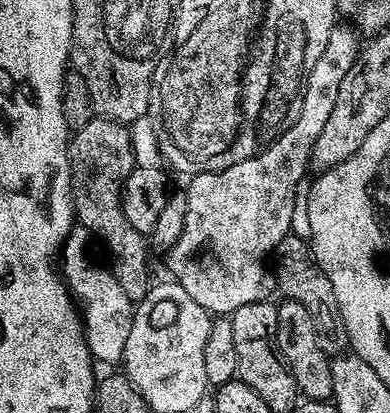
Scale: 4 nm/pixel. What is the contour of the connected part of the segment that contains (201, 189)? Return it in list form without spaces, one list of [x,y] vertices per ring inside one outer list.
[[[336,26],[329,37],[329,42],[325,45],[325,49],[321,52],[321,57],[317,57],[313,69],[307,75],[307,81],[303,85],[303,100],[301,101],[301,109],[299,115],[291,126],[284,130],[282,135],[276,139],[270,140],[262,149],[250,155],[247,159],[239,159],[233,165],[229,165],[220,171],[206,171],[200,175],[190,176],[187,187],[187,212],[183,215],[183,232],[179,235],[179,240],[171,247],[171,252],[167,255],[167,267],[171,270],[170,278],[181,285],[181,289],[185,289],[185,293],[189,293],[189,297],[193,297],[193,301],[197,301],[197,305],[201,305],[212,316],[230,317],[237,309],[241,309],[241,305],[249,305],[250,303],[261,303],[272,298],[273,292],[276,290],[274,274],[263,264],[263,258],[270,256],[274,252],[275,246],[285,238],[292,234],[293,227],[291,222],[295,219],[295,190],[299,187],[299,182],[303,179],[303,174],[308,174],[309,164],[311,161],[311,150],[313,149],[313,141],[321,133],[321,128],[325,126],[329,113],[333,113],[333,105],[337,102],[337,92],[341,90],[341,81],[345,81],[345,73],[349,73],[349,69],[353,65],[353,61],[359,56],[361,50],[361,39],[358,34],[350,26]]]

